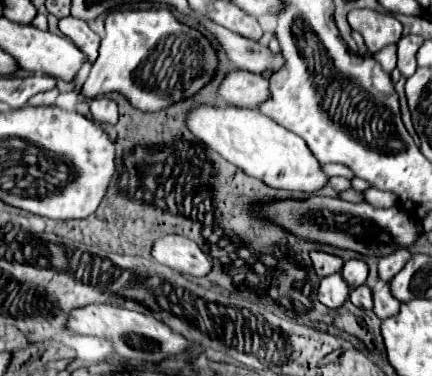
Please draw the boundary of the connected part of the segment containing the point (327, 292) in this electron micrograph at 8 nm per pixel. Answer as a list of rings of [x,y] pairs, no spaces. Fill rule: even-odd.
[[[334,274],[334,276],[322,278],[320,290],[318,290],[318,300],[324,306],[336,310],[336,308],[340,308],[348,300],[348,294],[350,294],[350,288],[344,282],[344,278],[340,274]]]

